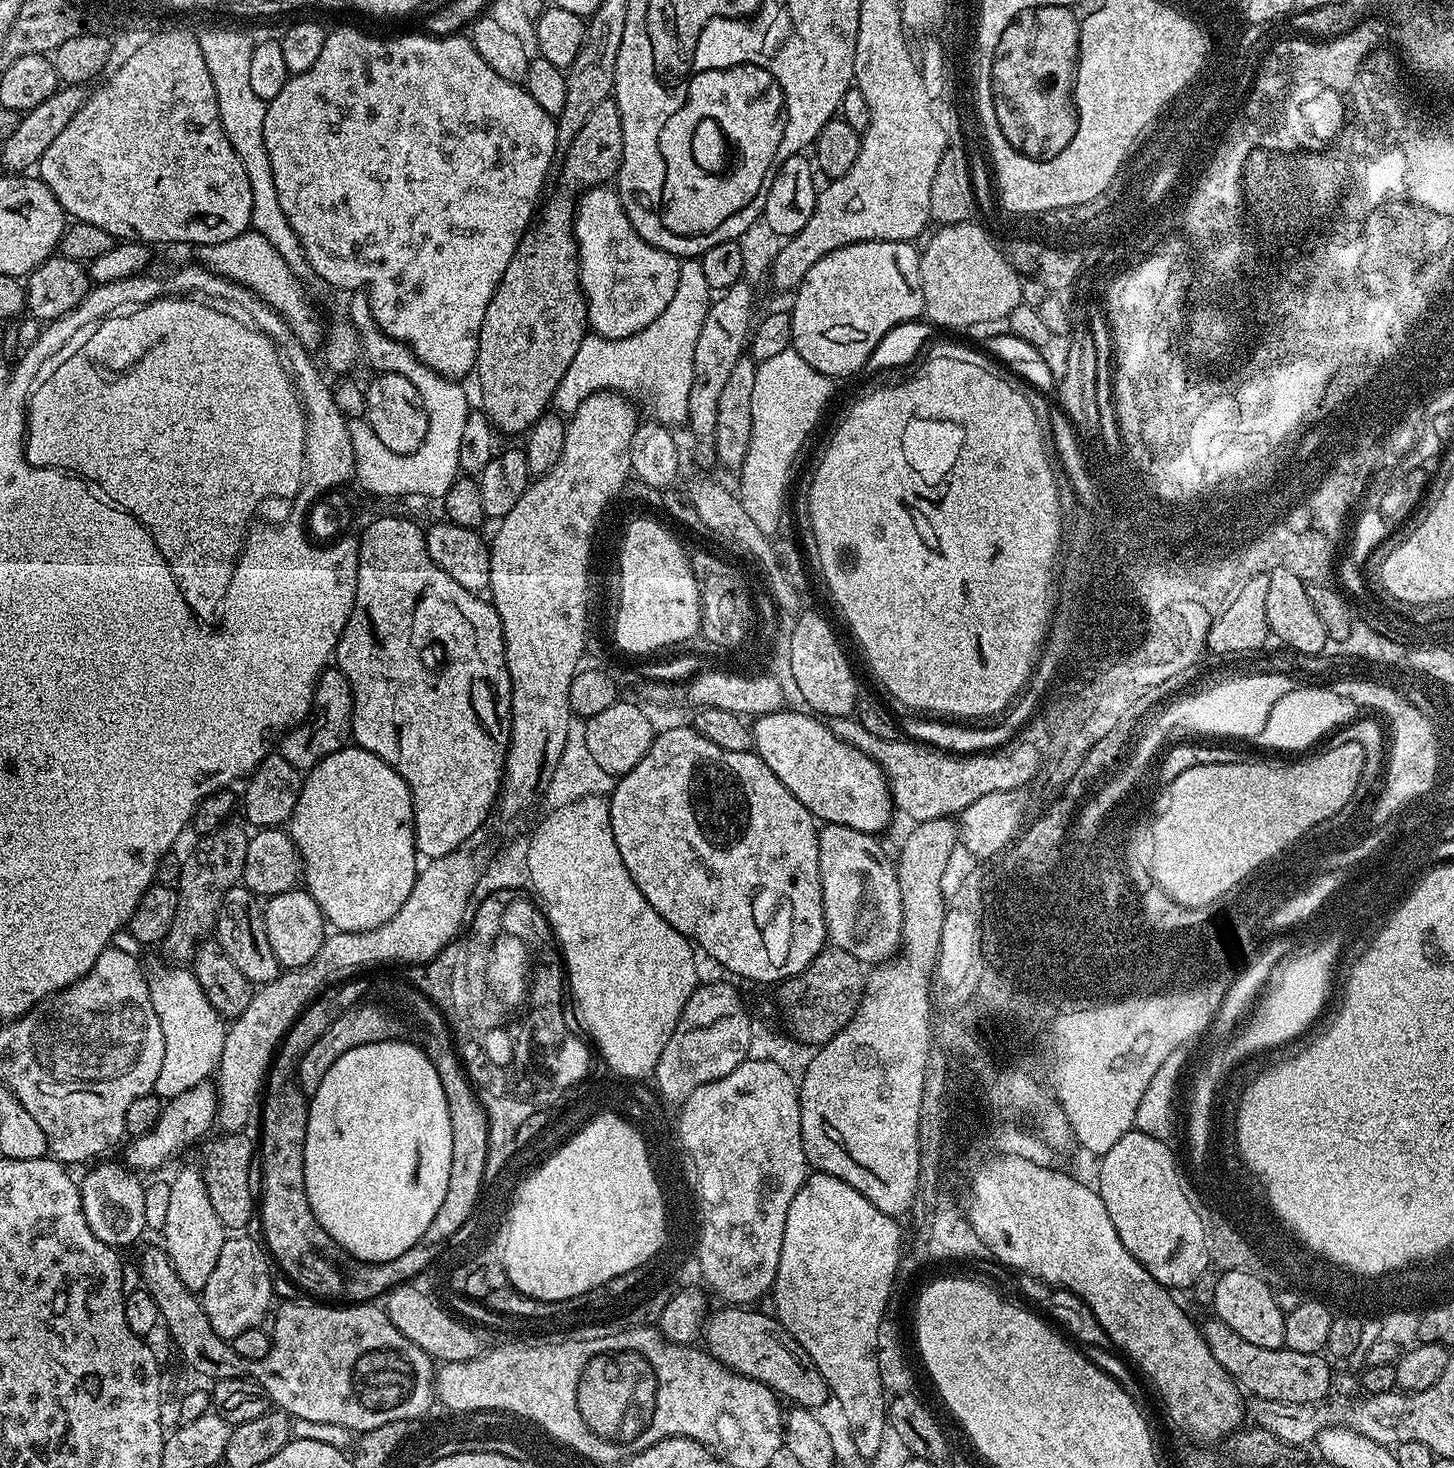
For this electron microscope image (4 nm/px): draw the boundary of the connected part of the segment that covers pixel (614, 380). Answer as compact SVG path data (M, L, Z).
M681 259L678 290L674 290L674 298L670 298L666 310L650 326L638 330L638 334L630 334L630 338L607 340L595 334L585 336L578 354L574 354L574 362L570 362L570 370L566 370L558 386L555 407L561 413L571 414L590 394L618 392L641 409L644 407L658 424L687 425L690 386L694 382L694 346L698 346L698 333L713 299L712 287L706 282L699 259Z

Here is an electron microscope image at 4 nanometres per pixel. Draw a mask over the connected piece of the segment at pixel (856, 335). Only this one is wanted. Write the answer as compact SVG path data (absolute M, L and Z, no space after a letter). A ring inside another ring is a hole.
M907 240L858 242L850 246L842 246L830 254L826 254L818 262L814 262L814 266L810 266L810 270L795 289L796 301L793 302L792 308L790 307L790 315L792 317L792 347L796 349L798 354L802 354L802 358L806 358L806 362L810 362L810 366L814 366L814 370L833 378L852 376L860 367L863 369L867 365L871 352L878 346L878 342L881 342L882 338L885 337L887 331L893 330L900 323L910 323L921 319L924 311L924 299L922 298L922 278L920 277L920 252L918 248L915 248L916 246L915 243Z

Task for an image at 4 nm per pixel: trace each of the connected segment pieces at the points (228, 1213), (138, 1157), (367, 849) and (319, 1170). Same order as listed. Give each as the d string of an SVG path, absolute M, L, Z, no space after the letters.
M220 1134L208 1148L202 1163L202 1175L210 1202L225 1229L244 1230L254 1220L254 1140L237 1134Z
M205 1082L185 1090L161 1107L160 1117L149 1132L139 1138L127 1141L128 1149L122 1157L123 1163L137 1173L156 1172L163 1164L168 1164L179 1152L184 1152L199 1136L213 1131L216 1122L216 1089Z
M345 746L339 748L334 754L322 758L314 767L307 769L302 781L303 784L298 794L297 804L294 806L290 819L290 835L292 841L296 844L296 851L300 853L302 880L306 885L306 891L312 895L314 902L318 902L325 921L335 931L365 932L366 930L374 930L378 926L390 922L390 918L394 918L394 914L398 914L398 910L402 910L402 902L406 902L406 898L410 898L410 890L414 890L414 882L416 881L418 871L412 795L406 786L406 782L382 758L370 754L365 748L359 746Z
M389 1038L382 1042L370 1042L362 1046L354 1046L354 1050L346 1050L326 1070L326 1074L316 1084L316 1092L308 1102L308 1125L306 1126L306 1146L304 1147L304 1181L306 1182L306 1198L310 1202L310 1210L314 1210L314 1218L326 1230L337 1249L345 1248L356 1262L365 1264L384 1264L399 1255L406 1254L411 1248L421 1243L426 1230L434 1222L443 1198L446 1197L446 1186L449 1185L451 1134L449 1109L446 1104L445 1091L439 1073L430 1058L419 1044L404 1038Z

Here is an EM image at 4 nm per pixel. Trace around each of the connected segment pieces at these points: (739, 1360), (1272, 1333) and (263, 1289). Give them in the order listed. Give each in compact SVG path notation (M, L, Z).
M724 1306L721 1312L716 1312L713 1316L711 1313L702 1332L707 1351L732 1371L762 1382L777 1397L785 1401L793 1400L790 1402L801 1408L820 1410L830 1400L830 1389L818 1366L814 1366L814 1358L802 1350L802 1346L780 1325L775 1315L768 1313L767 1316L764 1312L752 1311L756 1310L744 1306Z
M1233 1268L1231 1271L1221 1271L1218 1275L1218 1286L1214 1290L1215 1319L1226 1322L1234 1334L1246 1338L1246 1342L1254 1342L1254 1346L1267 1348L1283 1348L1286 1326L1285 1309L1280 1309L1278 1296L1270 1292L1265 1282L1256 1277L1253 1272L1243 1268Z
M236 1234L233 1238L225 1239L222 1246L222 1254L218 1254L218 1263L214 1266L214 1271L206 1282L202 1290L202 1303L206 1318L210 1318L210 1326L214 1334L218 1334L222 1339L231 1342L235 1336L242 1334L242 1330L259 1328L265 1323L264 1315L273 1307L274 1293L272 1291L273 1269L270 1267L270 1256L265 1245L259 1239L251 1240L248 1234Z

